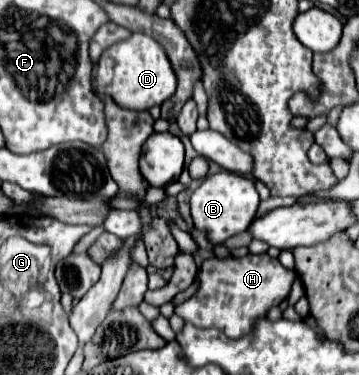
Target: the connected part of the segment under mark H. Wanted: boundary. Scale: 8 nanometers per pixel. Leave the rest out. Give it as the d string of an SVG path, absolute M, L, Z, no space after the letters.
M268 253L246 255L242 259L206 259L198 273L200 291L188 301L176 305L176 313L196 327L218 327L228 337L236 339L250 333L256 317L266 315L274 305L280 305L288 297L296 273L286 269L278 259L272 259Z

